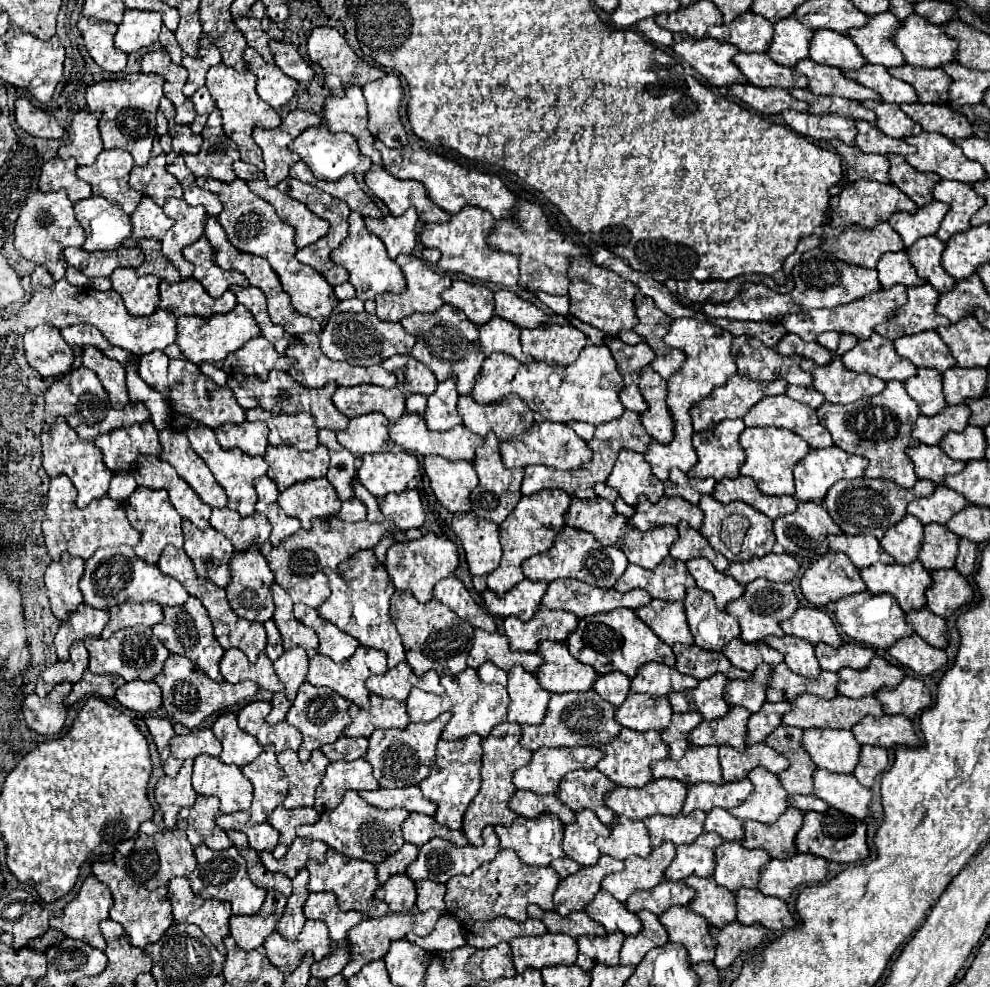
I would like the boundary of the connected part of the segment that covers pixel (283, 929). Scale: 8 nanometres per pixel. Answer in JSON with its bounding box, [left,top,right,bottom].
[277,869,309,941]

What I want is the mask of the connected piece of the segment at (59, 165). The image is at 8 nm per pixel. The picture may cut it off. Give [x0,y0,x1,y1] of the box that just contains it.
[39,159,91,203]

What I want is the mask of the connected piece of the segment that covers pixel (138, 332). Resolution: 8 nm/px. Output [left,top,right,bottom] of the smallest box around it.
[17,267,177,355]

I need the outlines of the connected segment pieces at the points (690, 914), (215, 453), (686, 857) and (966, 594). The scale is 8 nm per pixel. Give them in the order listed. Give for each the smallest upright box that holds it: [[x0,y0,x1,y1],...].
[[659,907,715,963],[179,423,267,517],[665,833,723,881],[927,569,973,617]]

